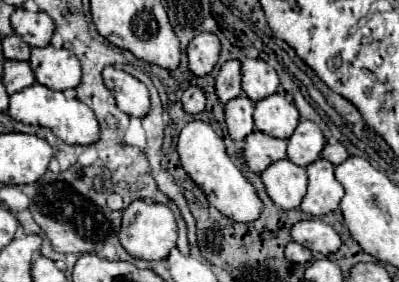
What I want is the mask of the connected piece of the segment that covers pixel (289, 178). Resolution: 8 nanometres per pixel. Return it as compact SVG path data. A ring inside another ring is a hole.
M288 159L272 163L260 173L268 197L284 211L296 209L306 195L306 169Z

